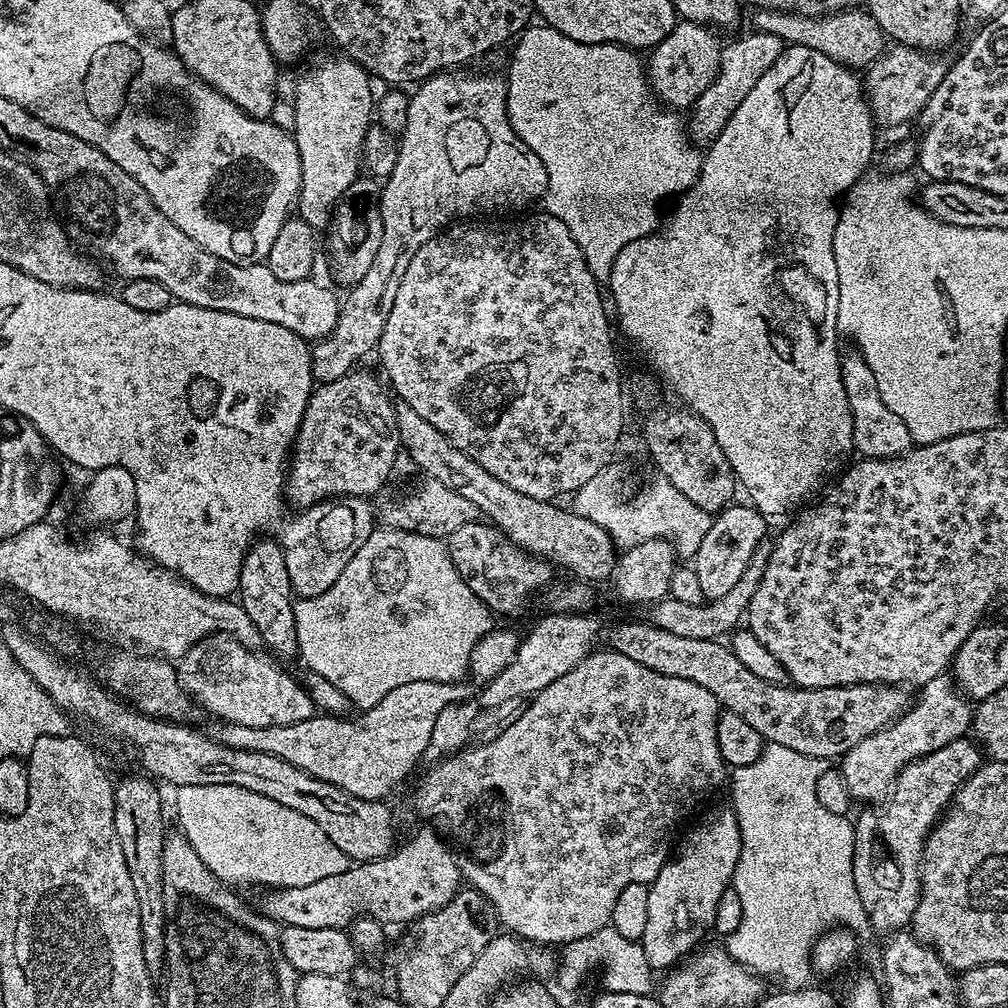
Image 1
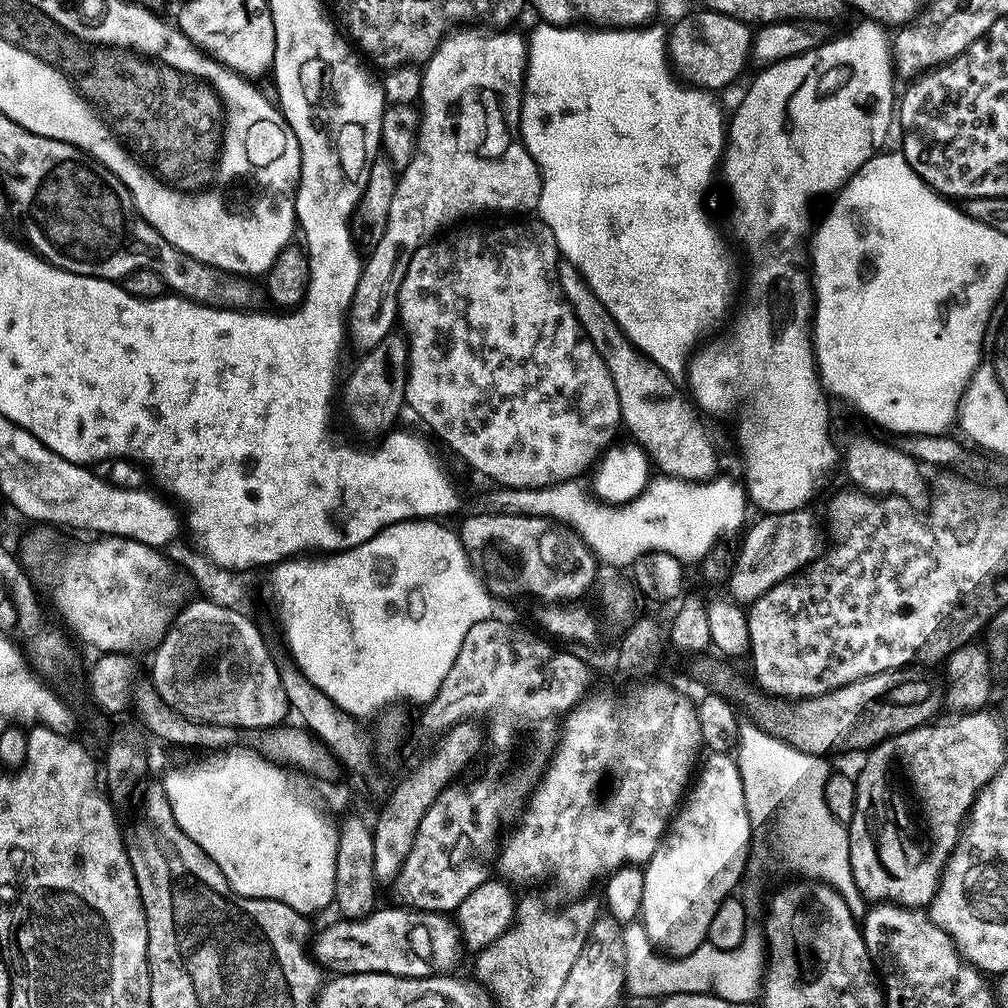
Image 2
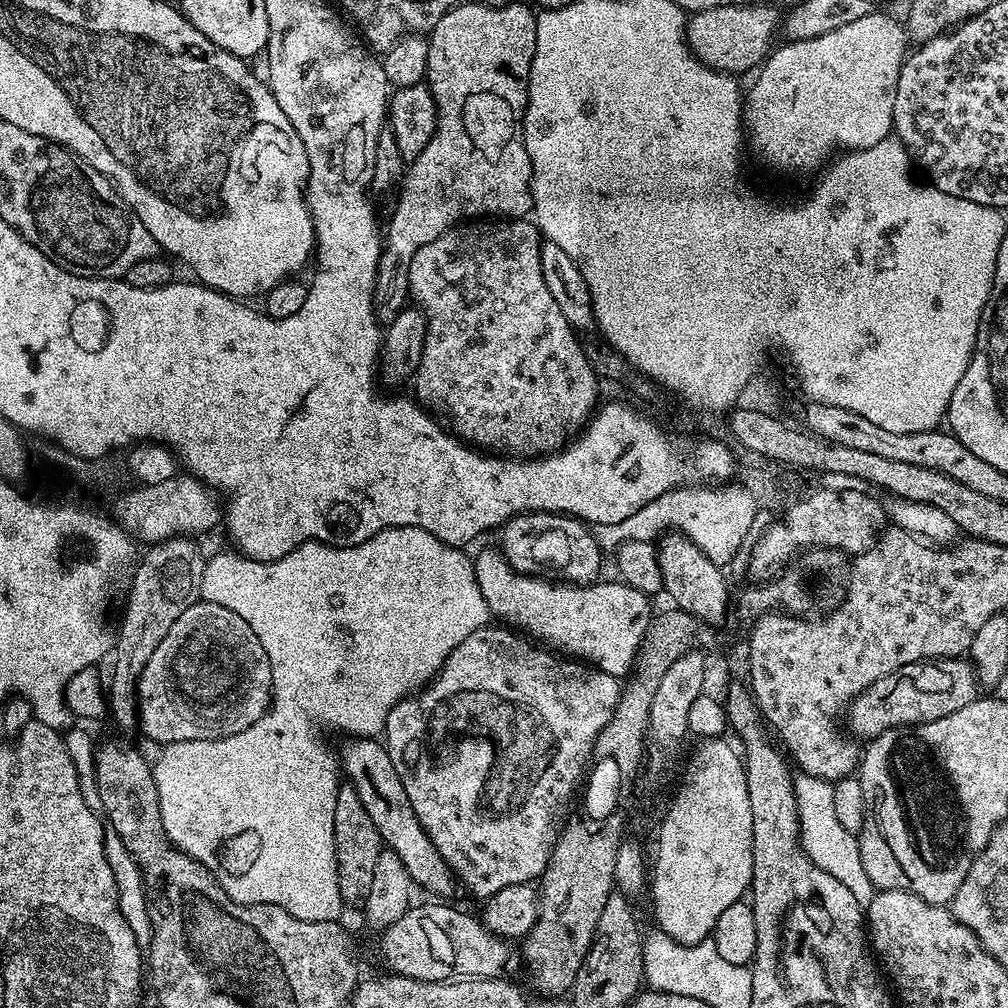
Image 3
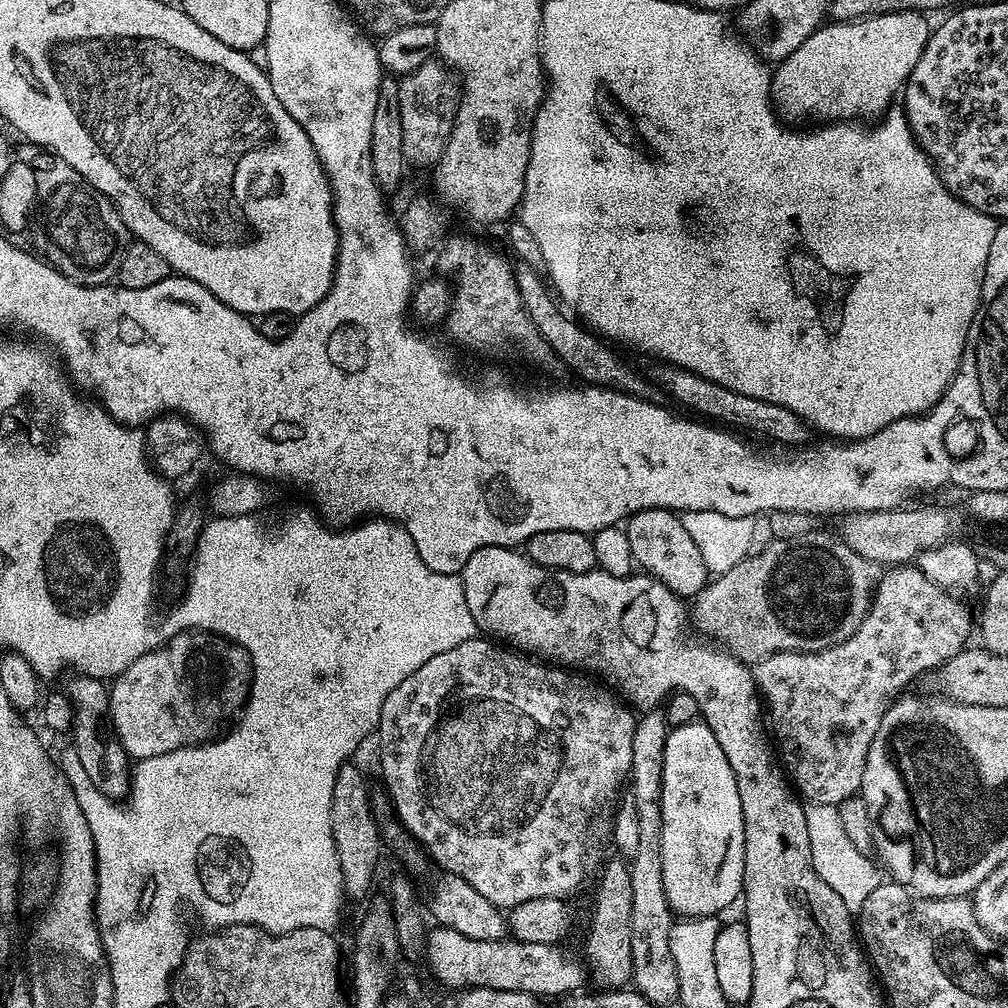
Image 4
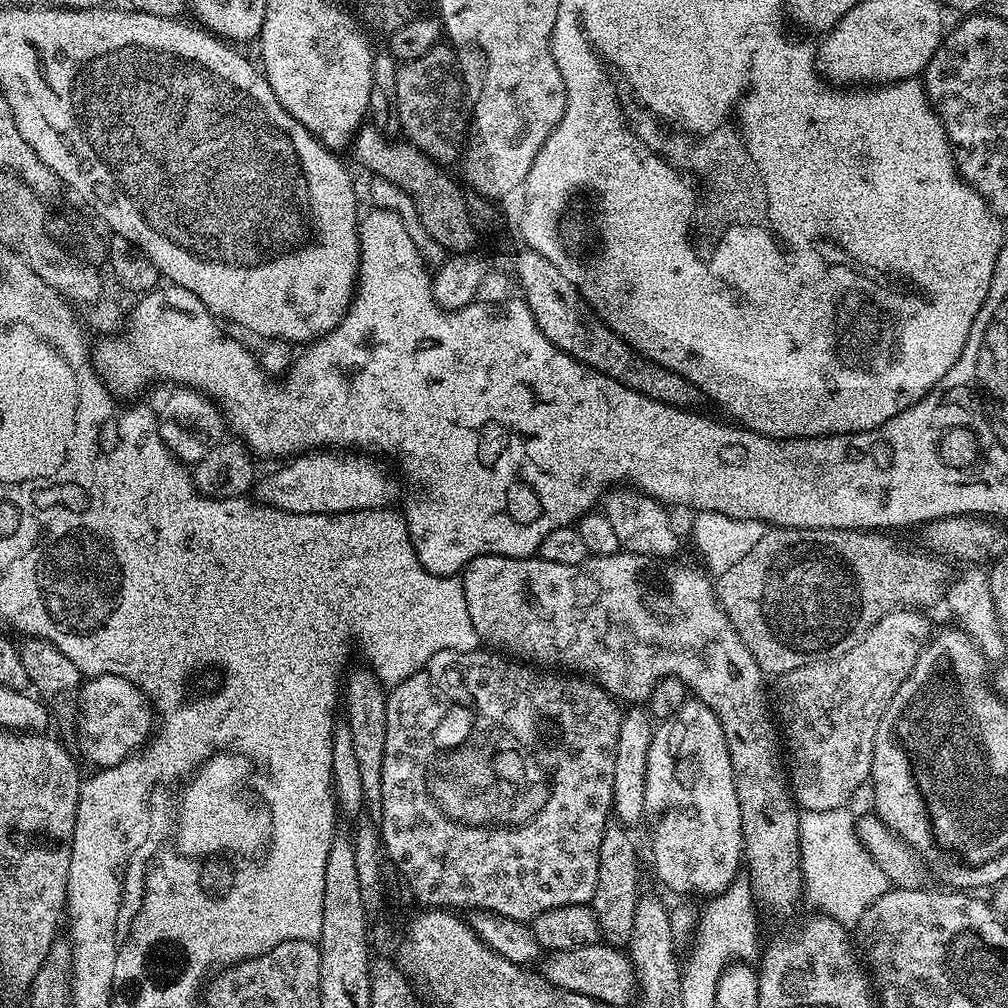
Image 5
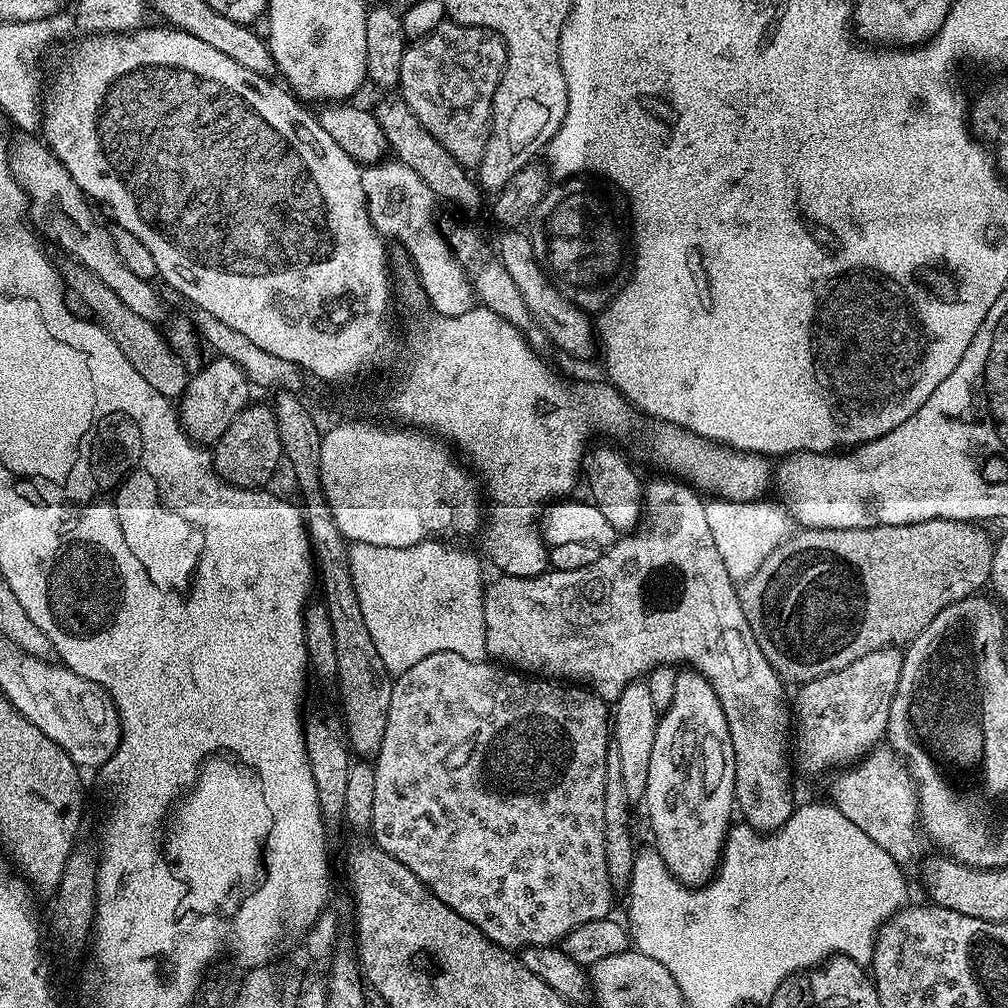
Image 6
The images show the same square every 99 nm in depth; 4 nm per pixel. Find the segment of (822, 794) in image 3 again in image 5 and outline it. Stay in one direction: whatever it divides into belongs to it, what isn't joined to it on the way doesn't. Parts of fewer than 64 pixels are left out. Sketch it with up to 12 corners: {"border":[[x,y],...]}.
{"border":[[839,808],[800,817],[806,896],[845,926],[889,889]]}

